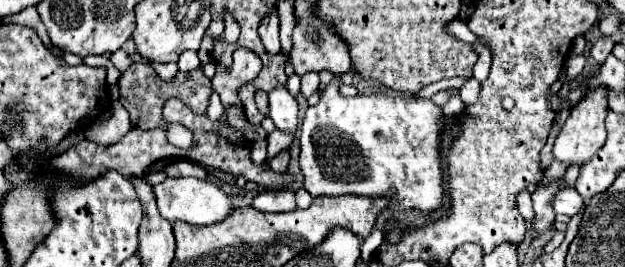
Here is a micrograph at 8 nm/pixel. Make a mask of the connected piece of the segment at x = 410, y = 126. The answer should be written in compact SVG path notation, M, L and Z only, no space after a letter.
M334 78L326 92L322 94L320 102L316 106L310 106L304 114L302 122L302 150L300 150L300 170L304 176L304 190L312 196L344 196L344 194L354 194L354 196L366 196L366 198L382 198L386 196L390 200L390 210L418 210L420 214L430 214L436 210L444 208L444 170L440 164L440 140L442 140L442 106L434 104L430 98L412 98L412 96L388 96L388 94L368 94L368 96L354 96L346 98L338 92L340 82Z

